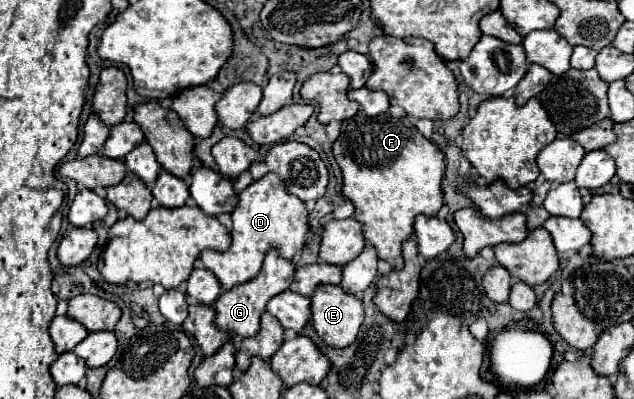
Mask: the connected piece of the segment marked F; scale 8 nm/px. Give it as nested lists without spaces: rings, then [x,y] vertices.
[[[358,112],[356,116],[342,122],[340,136],[332,144],[332,152],[344,176],[342,194],[352,200],[356,208],[354,218],[362,224],[364,238],[376,248],[382,260],[390,262],[392,268],[402,268],[404,260],[400,248],[402,242],[412,234],[414,216],[434,216],[444,204],[440,188],[440,182],[444,178],[444,154],[430,140],[426,140],[406,118],[392,118],[386,114],[370,118],[364,112]]]

